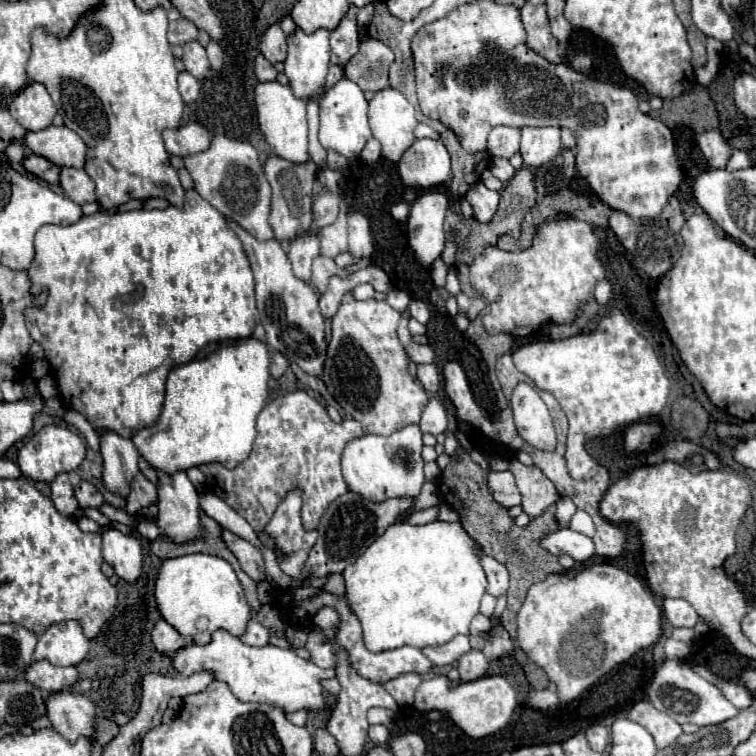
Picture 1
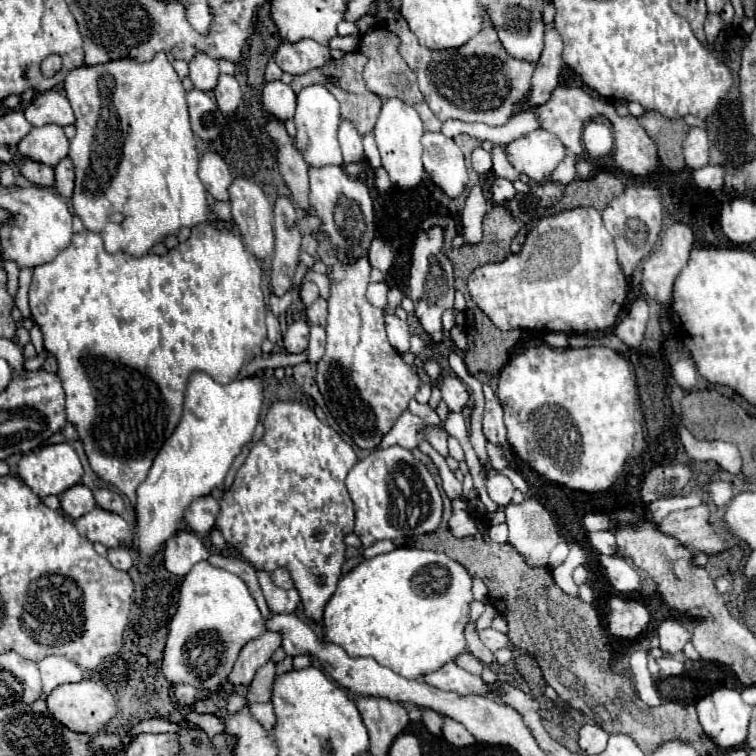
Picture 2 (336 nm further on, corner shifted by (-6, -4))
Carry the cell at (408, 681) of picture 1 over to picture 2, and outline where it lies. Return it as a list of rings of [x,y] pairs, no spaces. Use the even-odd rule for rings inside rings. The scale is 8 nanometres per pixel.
[[[424,710],[422,720],[424,720],[424,726],[428,728],[430,734],[442,736],[442,716],[440,716],[438,712],[434,712],[434,710]]]

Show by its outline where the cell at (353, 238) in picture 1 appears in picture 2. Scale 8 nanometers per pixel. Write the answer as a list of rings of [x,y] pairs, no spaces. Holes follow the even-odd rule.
[[[380,238],[372,240],[370,252],[368,252],[368,260],[370,260],[372,268],[378,268],[378,270],[382,270],[386,274],[392,267],[394,258],[395,254],[386,242],[382,242]]]

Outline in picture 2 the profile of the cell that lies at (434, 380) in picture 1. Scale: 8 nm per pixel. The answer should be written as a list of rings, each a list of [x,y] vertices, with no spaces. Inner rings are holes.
[[[446,376],[440,388],[442,388],[442,400],[448,404],[448,408],[452,412],[462,412],[470,400],[470,394],[464,388],[462,380],[458,376]]]

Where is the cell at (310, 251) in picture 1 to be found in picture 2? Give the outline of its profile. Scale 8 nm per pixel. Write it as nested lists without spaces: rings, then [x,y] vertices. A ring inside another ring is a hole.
[[[304,282],[302,284],[302,290],[300,290],[300,296],[302,296],[302,302],[306,306],[314,304],[318,300],[318,286],[314,282]]]

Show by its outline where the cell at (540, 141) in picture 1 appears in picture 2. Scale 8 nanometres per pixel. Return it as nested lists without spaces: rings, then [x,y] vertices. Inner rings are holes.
[[[538,128],[526,136],[512,140],[506,146],[506,156],[520,174],[542,182],[550,178],[552,170],[566,156],[566,148],[554,134]]]

